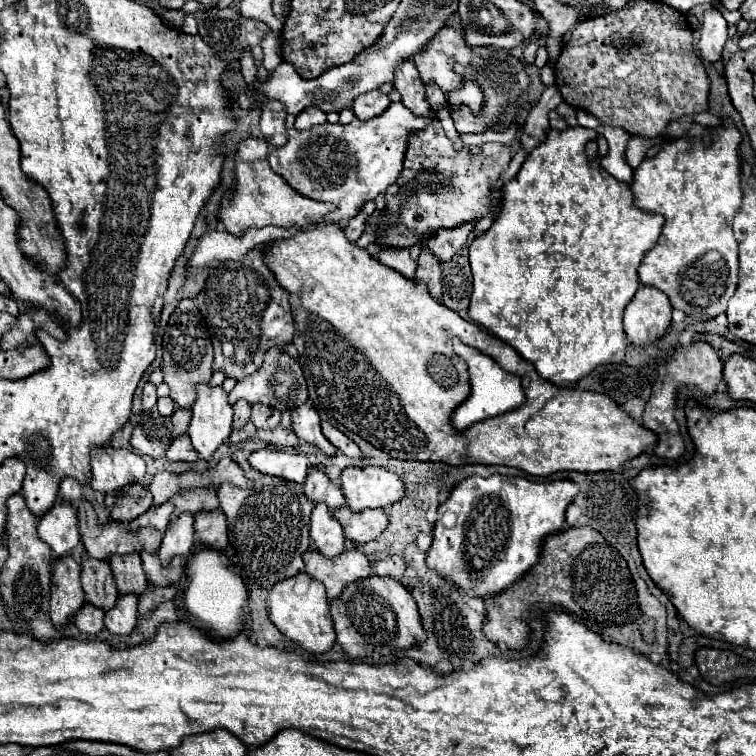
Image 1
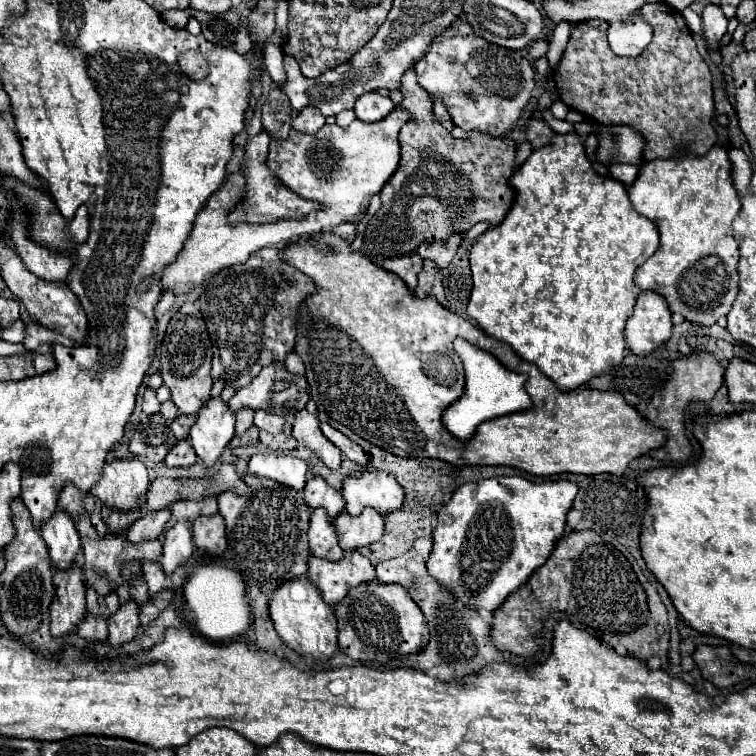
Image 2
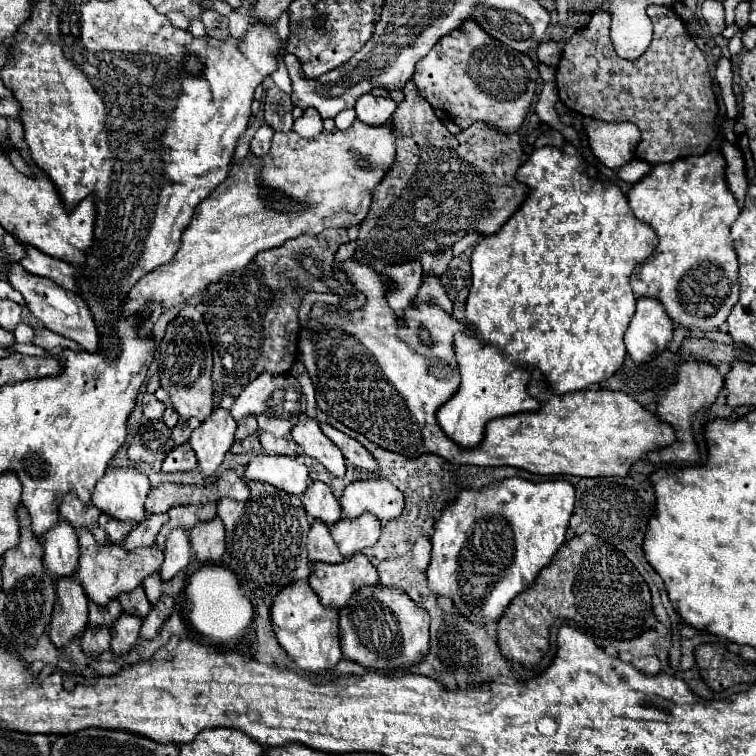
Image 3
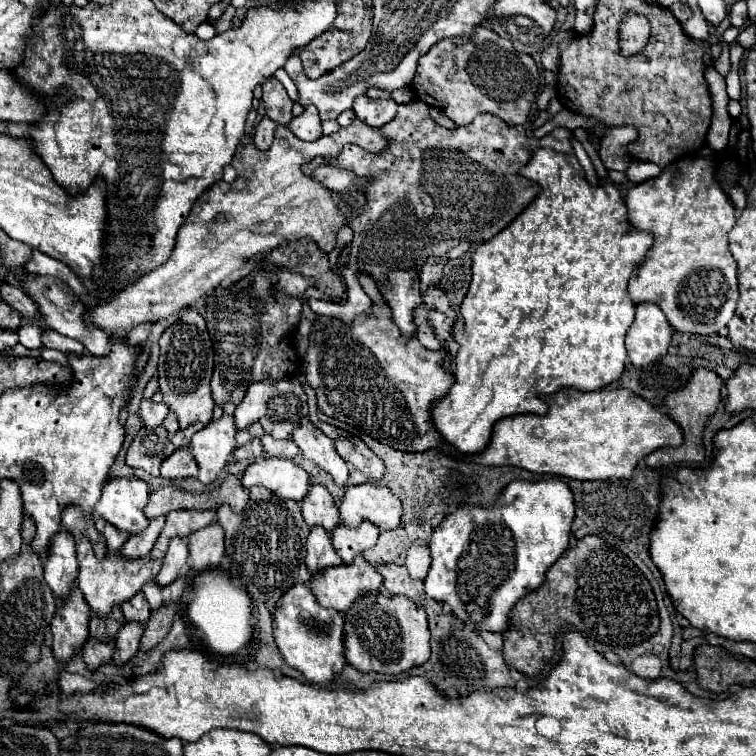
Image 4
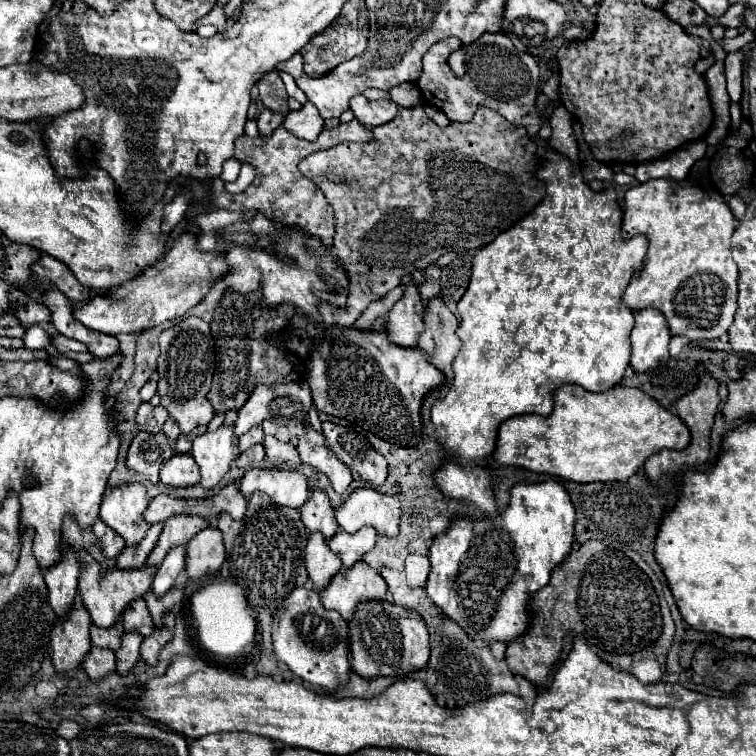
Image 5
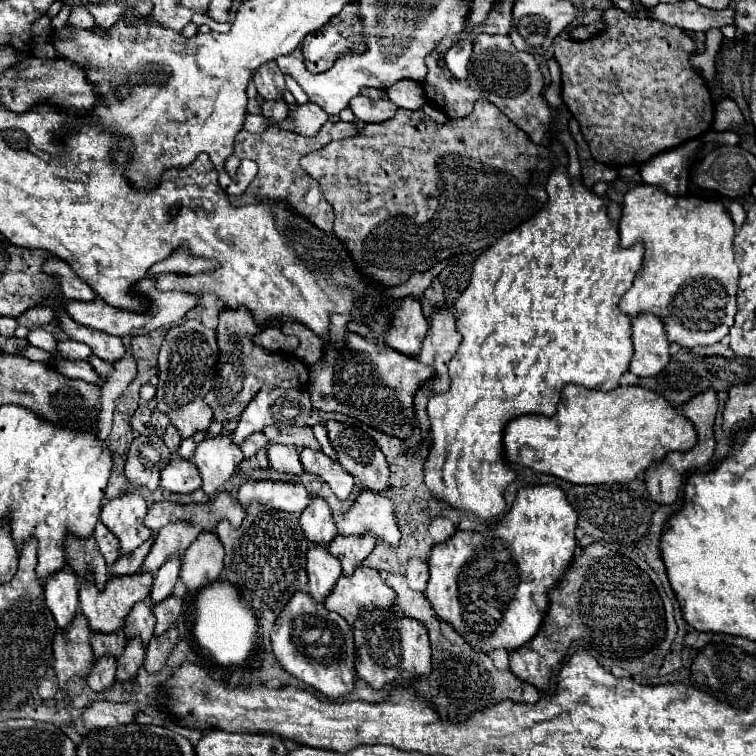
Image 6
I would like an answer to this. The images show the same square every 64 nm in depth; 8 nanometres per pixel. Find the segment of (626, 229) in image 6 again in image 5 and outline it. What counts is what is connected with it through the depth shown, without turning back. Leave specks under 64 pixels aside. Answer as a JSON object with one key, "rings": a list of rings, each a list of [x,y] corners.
{"rings":[[[650,180],[638,184],[626,192],[624,198],[624,220],[622,220],[622,236],[646,236],[650,246],[644,258],[644,266],[640,278],[632,278],[628,284],[622,302],[638,312],[642,308],[656,308],[664,314],[670,334],[682,336],[690,344],[702,340],[718,340],[728,332],[732,318],[736,314],[736,296],[738,296],[738,268],[732,260],[730,238],[734,234],[736,220],[718,192],[706,194],[702,188],[684,182],[676,184],[672,180]]]}

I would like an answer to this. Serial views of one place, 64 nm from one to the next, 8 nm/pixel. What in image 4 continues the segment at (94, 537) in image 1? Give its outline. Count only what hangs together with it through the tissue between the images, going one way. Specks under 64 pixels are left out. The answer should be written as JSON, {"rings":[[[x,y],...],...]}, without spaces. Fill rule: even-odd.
{"rings":[[[86,538],[82,540],[82,544],[76,544],[76,548],[78,548],[78,564],[80,564],[78,588],[82,590],[84,600],[88,602],[90,610],[100,620],[108,620],[114,606],[120,606],[122,602],[130,600],[134,594],[138,594],[144,588],[144,584],[148,584],[160,572],[160,566],[162,566],[162,560],[150,560],[150,558],[124,560],[124,556],[120,556],[120,554],[106,554],[104,560],[98,560]],[[118,560],[122,560],[126,564],[118,564]]]}

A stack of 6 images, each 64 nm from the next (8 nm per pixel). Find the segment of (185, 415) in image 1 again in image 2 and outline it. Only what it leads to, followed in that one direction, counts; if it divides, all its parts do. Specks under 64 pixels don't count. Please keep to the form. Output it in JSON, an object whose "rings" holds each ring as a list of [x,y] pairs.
{"rings":[[[178,416],[178,418],[170,424],[176,440],[186,440],[186,438],[188,438],[190,428],[194,426],[194,420],[196,420],[196,416]]]}

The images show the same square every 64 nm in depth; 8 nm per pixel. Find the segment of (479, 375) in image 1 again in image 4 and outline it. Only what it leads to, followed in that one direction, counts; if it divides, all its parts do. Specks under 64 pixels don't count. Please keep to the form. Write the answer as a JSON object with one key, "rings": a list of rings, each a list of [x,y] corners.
{"rings":[[[538,148],[534,152],[534,156],[530,158],[530,162],[526,164],[526,168],[522,168],[522,176],[530,176],[530,180],[536,180],[542,186],[542,194],[530,204],[530,208],[526,208],[526,212],[522,212],[522,216],[518,216],[518,220],[514,220],[510,224],[510,228],[504,228],[498,236],[494,236],[492,240],[488,240],[476,248],[476,252],[472,256],[472,282],[470,282],[468,294],[460,306],[460,316],[462,316],[464,324],[460,330],[454,330],[454,338],[460,342],[460,350],[454,360],[454,364],[456,364],[454,380],[456,382],[450,388],[450,392],[442,400],[438,400],[438,404],[432,408],[432,420],[434,420],[436,430],[440,432],[442,438],[446,438],[448,444],[452,444],[462,454],[478,454],[478,452],[486,450],[488,440],[492,438],[492,428],[502,418],[516,416],[516,414],[528,414],[528,412],[546,414],[548,404],[542,400],[542,396],[554,392],[556,388],[574,386],[578,390],[588,390],[588,392],[602,390],[604,386],[608,386],[620,378],[620,374],[624,372],[626,358],[628,358],[628,352],[624,346],[624,336],[634,322],[636,308],[634,308],[632,300],[628,298],[626,286],[628,286],[628,278],[630,278],[632,270],[640,266],[646,252],[650,250],[652,236],[648,232],[630,232],[628,234],[626,204],[620,198],[618,188],[614,184],[590,186],[584,178],[584,170],[578,164],[574,152],[560,154],[550,148]]]}

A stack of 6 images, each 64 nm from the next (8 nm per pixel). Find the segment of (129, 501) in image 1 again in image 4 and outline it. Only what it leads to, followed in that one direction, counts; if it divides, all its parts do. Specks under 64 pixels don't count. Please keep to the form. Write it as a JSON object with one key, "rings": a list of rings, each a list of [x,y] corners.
{"rings":[[[104,524],[104,528],[100,530],[100,534],[106,538],[108,552],[120,552],[122,544],[128,540],[128,534],[126,532],[120,532],[118,528],[114,528],[110,524]]]}

